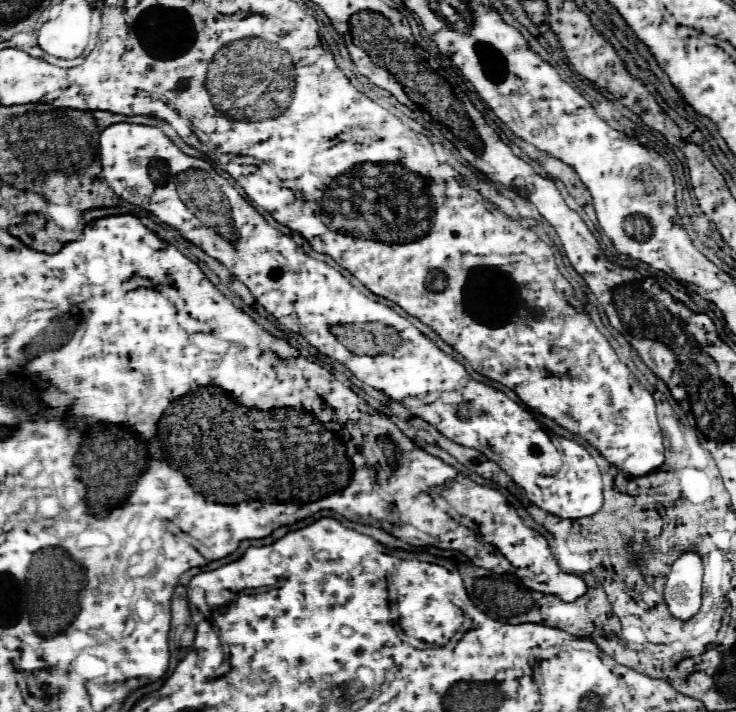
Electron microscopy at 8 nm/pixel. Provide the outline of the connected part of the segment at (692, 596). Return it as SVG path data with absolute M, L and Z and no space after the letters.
M682 554L668 574L664 586L664 602L674 618L686 622L700 612L702 606L702 560L698 554Z

